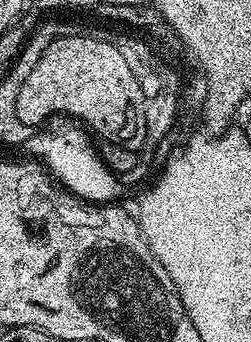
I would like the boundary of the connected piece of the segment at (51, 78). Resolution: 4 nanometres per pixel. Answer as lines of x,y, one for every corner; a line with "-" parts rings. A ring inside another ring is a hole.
77,33
55,39
38,57
38,65
30,69
26,81
22,81
22,89
18,89
18,121
22,121
30,129
36,129
53,116
71,117
79,121
89,132
97,131
105,143
117,143
119,147
138,149
146,137
146,119
140,111
140,91
132,83
132,74
124,67
124,59
116,55
113,47
103,47
95,34

